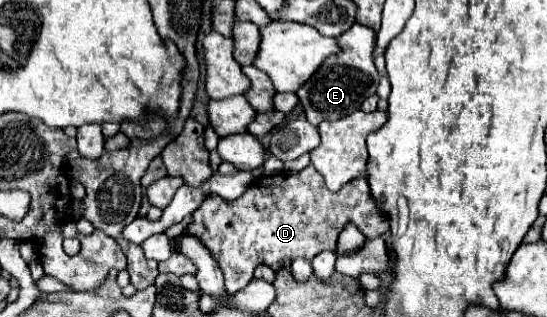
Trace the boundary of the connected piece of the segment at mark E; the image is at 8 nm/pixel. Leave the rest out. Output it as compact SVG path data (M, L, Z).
M356 23L350 31L338 37L338 45L342 47L340 55L328 57L322 67L314 73L310 81L306 81L298 89L300 103L304 107L306 119L318 127L322 121L338 121L360 109L362 101L376 93L378 87L378 69L374 67L374 47L376 47L376 31L370 27L362 27Z

